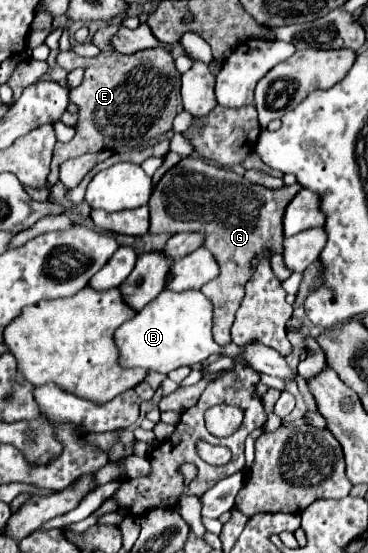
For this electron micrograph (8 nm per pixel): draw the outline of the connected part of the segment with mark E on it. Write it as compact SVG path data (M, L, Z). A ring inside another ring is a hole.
M108 24L96 31L94 43L102 53L94 59L84 59L74 51L62 51L56 58L57 64L65 70L86 67L84 81L70 91L70 101L78 107L80 121L76 137L70 143L56 143L46 189L26 189L34 201L48 201L48 189L58 181L58 169L64 161L102 149L138 147L148 139L164 135L172 127L172 119L182 111L180 73L174 65L172 53L164 47L154 47L134 55L116 55L110 45L110 37L114 36L119 27Z

